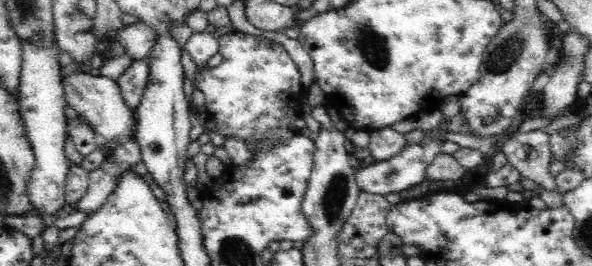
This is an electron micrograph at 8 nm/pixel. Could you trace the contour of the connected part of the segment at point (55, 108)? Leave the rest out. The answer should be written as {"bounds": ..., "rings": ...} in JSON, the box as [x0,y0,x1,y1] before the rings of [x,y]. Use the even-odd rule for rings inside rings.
{"bounds":[16,40,70,216],"rings":[[[34,40],[34,44],[26,42],[22,46],[22,66],[18,78],[18,94],[16,101],[18,103],[19,114],[23,120],[25,131],[31,149],[34,153],[35,165],[34,170],[30,174],[30,181],[27,182],[27,195],[32,209],[40,212],[44,216],[54,216],[66,202],[65,181],[70,166],[69,159],[64,153],[64,140],[67,137],[67,120],[64,115],[65,94],[61,85],[60,63],[58,63],[59,53],[62,52],[57,44],[54,46],[43,47],[39,46],[39,42]]]}

